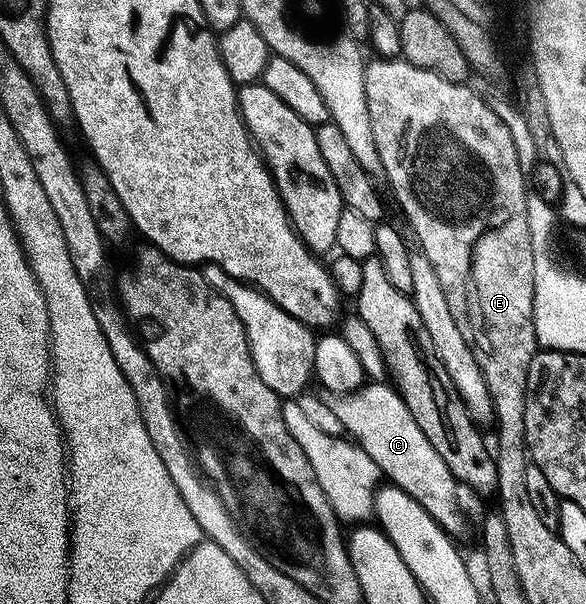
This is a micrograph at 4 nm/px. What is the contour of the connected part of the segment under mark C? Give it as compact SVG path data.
M373 382L355 393L342 393L339 400L345 403L341 415L344 431L377 462L380 473L388 475L394 487L413 497L448 536L461 539L467 530L467 520L459 512L461 486L449 466L445 465L441 454L437 453L425 432L417 425L398 389L385 382Z

